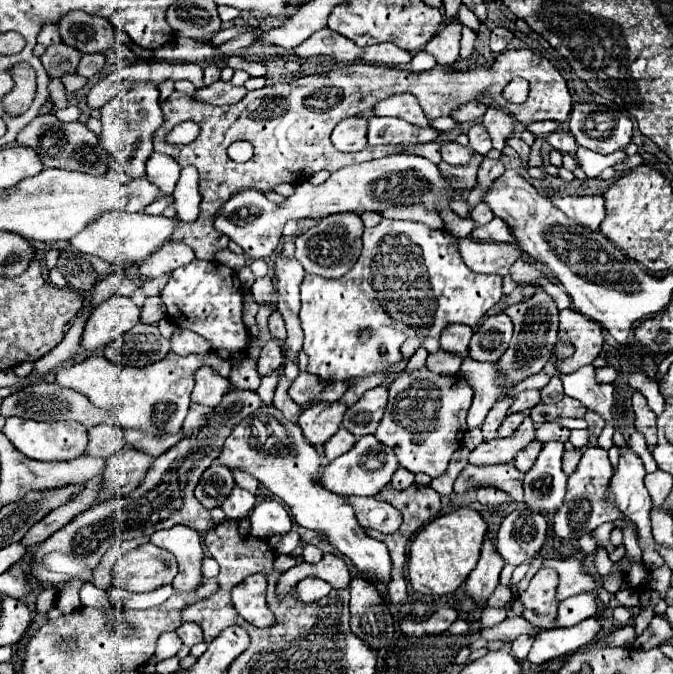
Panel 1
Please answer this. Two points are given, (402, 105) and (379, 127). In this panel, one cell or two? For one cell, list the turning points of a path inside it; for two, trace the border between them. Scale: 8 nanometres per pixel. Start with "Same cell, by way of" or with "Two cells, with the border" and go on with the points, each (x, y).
Two cells, with the border (393, 118), (400, 118), (406, 120), (407, 122), (414, 124), (415, 126), (423, 127), (425, 129), (430, 127)

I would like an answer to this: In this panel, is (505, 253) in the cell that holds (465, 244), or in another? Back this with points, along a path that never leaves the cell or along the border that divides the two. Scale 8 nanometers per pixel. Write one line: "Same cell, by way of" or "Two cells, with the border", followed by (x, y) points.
Same cell, by way of (485, 247)

